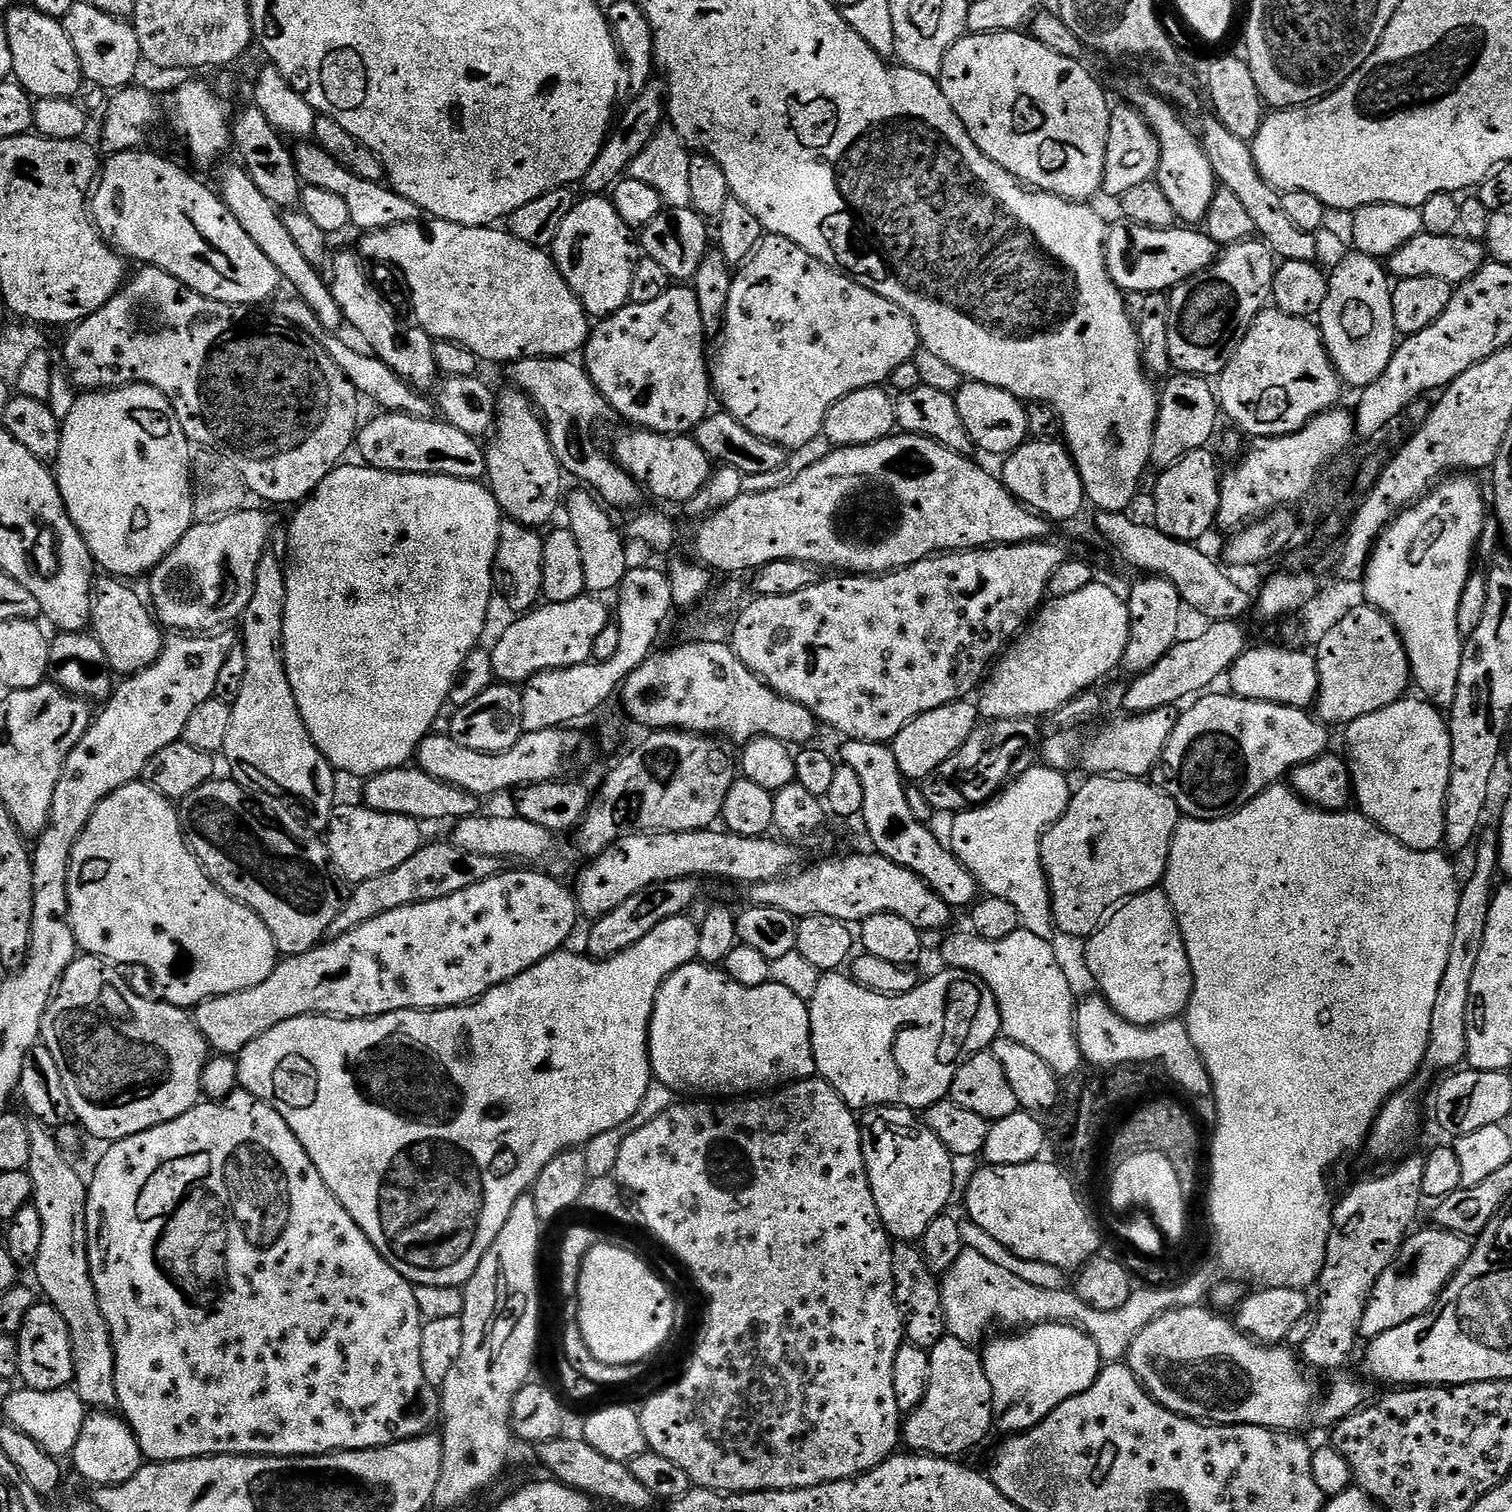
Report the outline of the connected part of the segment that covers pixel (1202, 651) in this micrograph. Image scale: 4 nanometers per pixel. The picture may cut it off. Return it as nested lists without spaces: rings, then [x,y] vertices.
[[[1217,620],[1207,625],[1205,632],[1197,636],[1181,639],[1150,670],[1131,681],[1132,684],[1124,692],[1123,711],[1128,714],[1139,714],[1176,706],[1179,700],[1187,701],[1197,694],[1203,693],[1216,679],[1223,677],[1234,661],[1246,651],[1244,644],[1243,623],[1235,620]]]

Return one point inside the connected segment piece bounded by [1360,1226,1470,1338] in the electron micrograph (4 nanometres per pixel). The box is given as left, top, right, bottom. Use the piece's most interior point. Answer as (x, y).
(1427, 1260)

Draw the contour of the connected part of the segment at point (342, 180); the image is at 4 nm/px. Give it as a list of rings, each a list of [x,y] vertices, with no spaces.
[[[315,142],[297,144],[300,145],[294,148],[294,161],[301,181],[308,188],[330,190],[332,193],[338,194],[338,198],[342,198],[342,202],[346,202],[348,219],[353,229],[361,228],[359,231],[367,234],[390,226],[411,224],[421,219],[420,208],[414,206],[414,202],[410,202],[410,198],[402,198],[402,194],[389,188],[387,183],[366,182],[366,178],[358,178],[354,174],[350,174],[350,170],[346,170],[341,164],[334,162],[334,158],[330,158],[330,154],[326,154],[326,150],[322,150],[320,145]]]

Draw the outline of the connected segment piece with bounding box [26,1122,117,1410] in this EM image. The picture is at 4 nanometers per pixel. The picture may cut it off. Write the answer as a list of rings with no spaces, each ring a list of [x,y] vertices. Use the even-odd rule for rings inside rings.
[[[39,1122],[29,1123],[30,1162],[26,1169],[32,1180],[32,1200],[38,1214],[42,1214],[42,1246],[38,1246],[38,1258],[34,1265],[36,1280],[44,1291],[43,1299],[62,1314],[70,1330],[70,1346],[74,1350],[74,1387],[82,1402],[92,1410],[112,1410],[116,1403],[116,1351],[112,1335],[94,1290],[92,1276],[88,1272],[88,1231],[86,1230],[86,1206],[88,1186],[85,1177],[76,1173],[69,1157],[58,1146],[55,1135]]]

